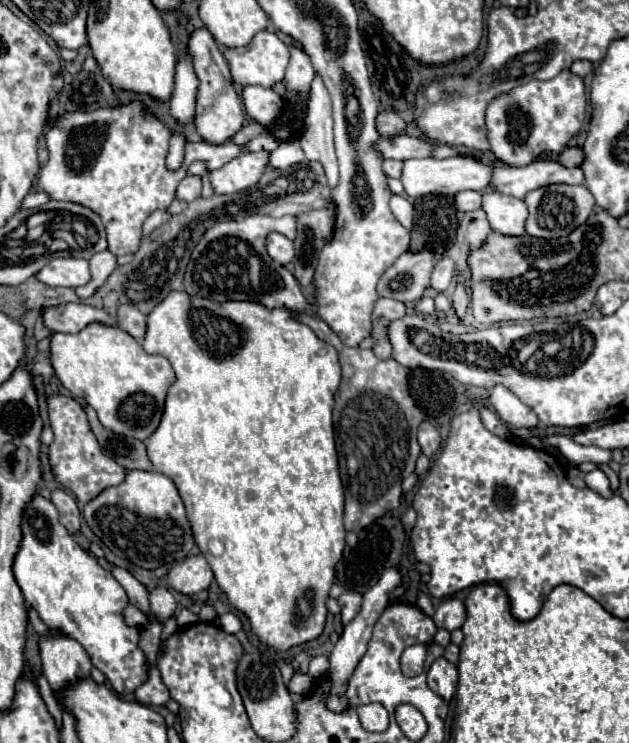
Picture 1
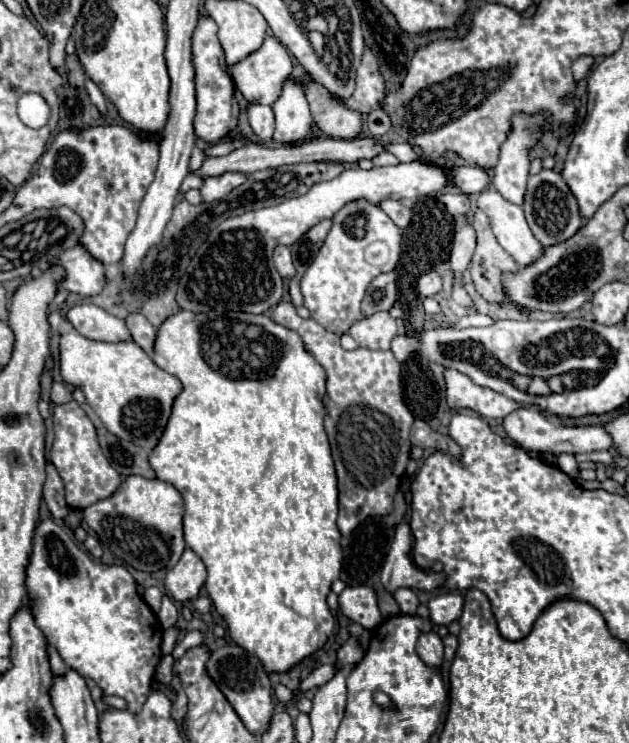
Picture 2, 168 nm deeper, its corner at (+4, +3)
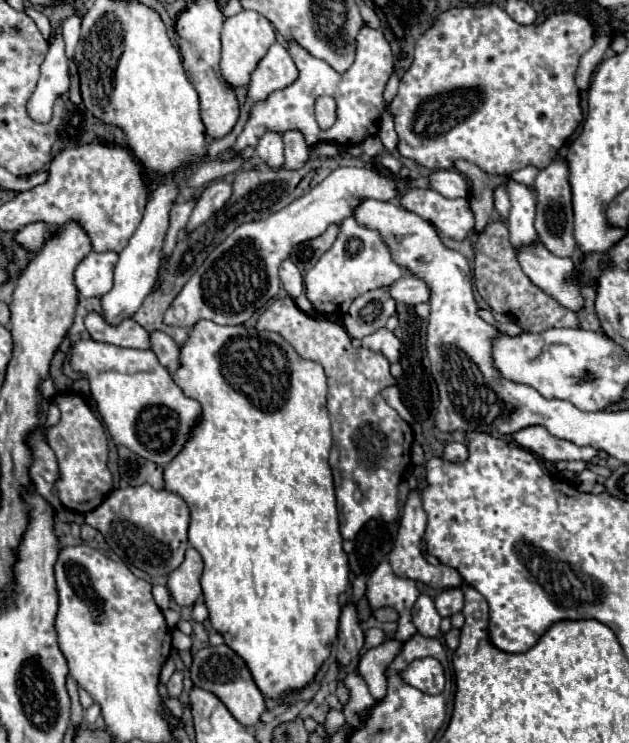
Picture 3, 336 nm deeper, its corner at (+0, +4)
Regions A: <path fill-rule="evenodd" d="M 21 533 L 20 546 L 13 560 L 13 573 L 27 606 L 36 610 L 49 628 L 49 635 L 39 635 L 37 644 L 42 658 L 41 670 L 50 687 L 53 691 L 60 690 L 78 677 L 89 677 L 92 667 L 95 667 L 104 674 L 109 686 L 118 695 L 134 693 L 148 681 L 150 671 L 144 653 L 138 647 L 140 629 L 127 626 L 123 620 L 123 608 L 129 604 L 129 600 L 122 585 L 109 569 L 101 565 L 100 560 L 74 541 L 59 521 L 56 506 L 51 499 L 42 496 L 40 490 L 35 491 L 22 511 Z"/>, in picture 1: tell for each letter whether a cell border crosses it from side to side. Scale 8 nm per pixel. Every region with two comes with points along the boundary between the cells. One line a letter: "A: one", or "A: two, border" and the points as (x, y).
A: two, border (49, 628), (54, 627), (73, 637), (83, 647), (93, 666)

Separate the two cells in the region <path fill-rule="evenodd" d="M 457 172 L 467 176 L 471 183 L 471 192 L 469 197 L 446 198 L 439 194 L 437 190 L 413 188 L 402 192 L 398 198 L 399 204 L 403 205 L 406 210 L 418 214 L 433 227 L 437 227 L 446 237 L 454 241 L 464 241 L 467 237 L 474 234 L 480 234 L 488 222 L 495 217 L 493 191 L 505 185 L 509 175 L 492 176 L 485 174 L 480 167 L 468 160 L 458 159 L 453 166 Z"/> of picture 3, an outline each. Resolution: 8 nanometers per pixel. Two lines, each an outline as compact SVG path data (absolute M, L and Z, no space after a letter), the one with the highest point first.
M458 159L453 166L457 172L467 176L471 183L468 200L474 216L474 236L484 230L488 222L495 217L493 191L505 185L509 175L492 176L485 174L480 167L468 160Z
M413 188L402 192L398 202L454 241L464 241L473 234L475 221L468 197L451 199L437 190Z

